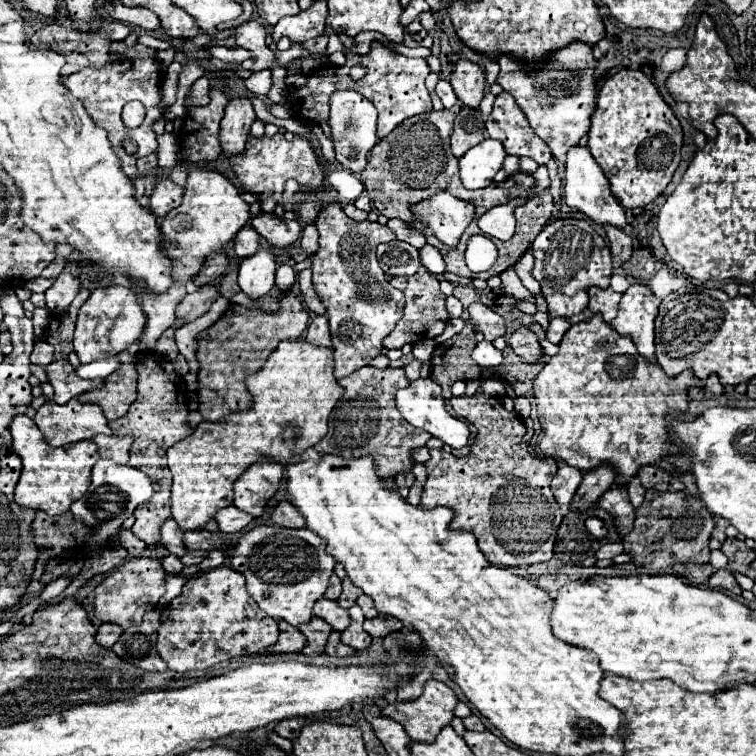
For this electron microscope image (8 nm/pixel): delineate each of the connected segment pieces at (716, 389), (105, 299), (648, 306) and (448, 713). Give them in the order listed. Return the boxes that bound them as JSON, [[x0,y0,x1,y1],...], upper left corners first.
[[705,375,723,397],[75,285,145,363],[611,283,661,363],[381,679,457,743]]

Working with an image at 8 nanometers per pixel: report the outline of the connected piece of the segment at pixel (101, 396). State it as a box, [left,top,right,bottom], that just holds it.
[79,365,137,421]

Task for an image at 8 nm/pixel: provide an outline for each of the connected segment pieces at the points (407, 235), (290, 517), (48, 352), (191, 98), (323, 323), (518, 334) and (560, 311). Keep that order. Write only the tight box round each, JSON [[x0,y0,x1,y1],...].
[[387,219,427,249],[271,501,305,529],[31,339,53,367],[185,73,209,109],[305,315,331,347],[509,327,547,363],[533,219,611,319]]

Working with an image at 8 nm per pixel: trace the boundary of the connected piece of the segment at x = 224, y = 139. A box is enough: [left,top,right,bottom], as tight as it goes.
[219,97,257,157]

